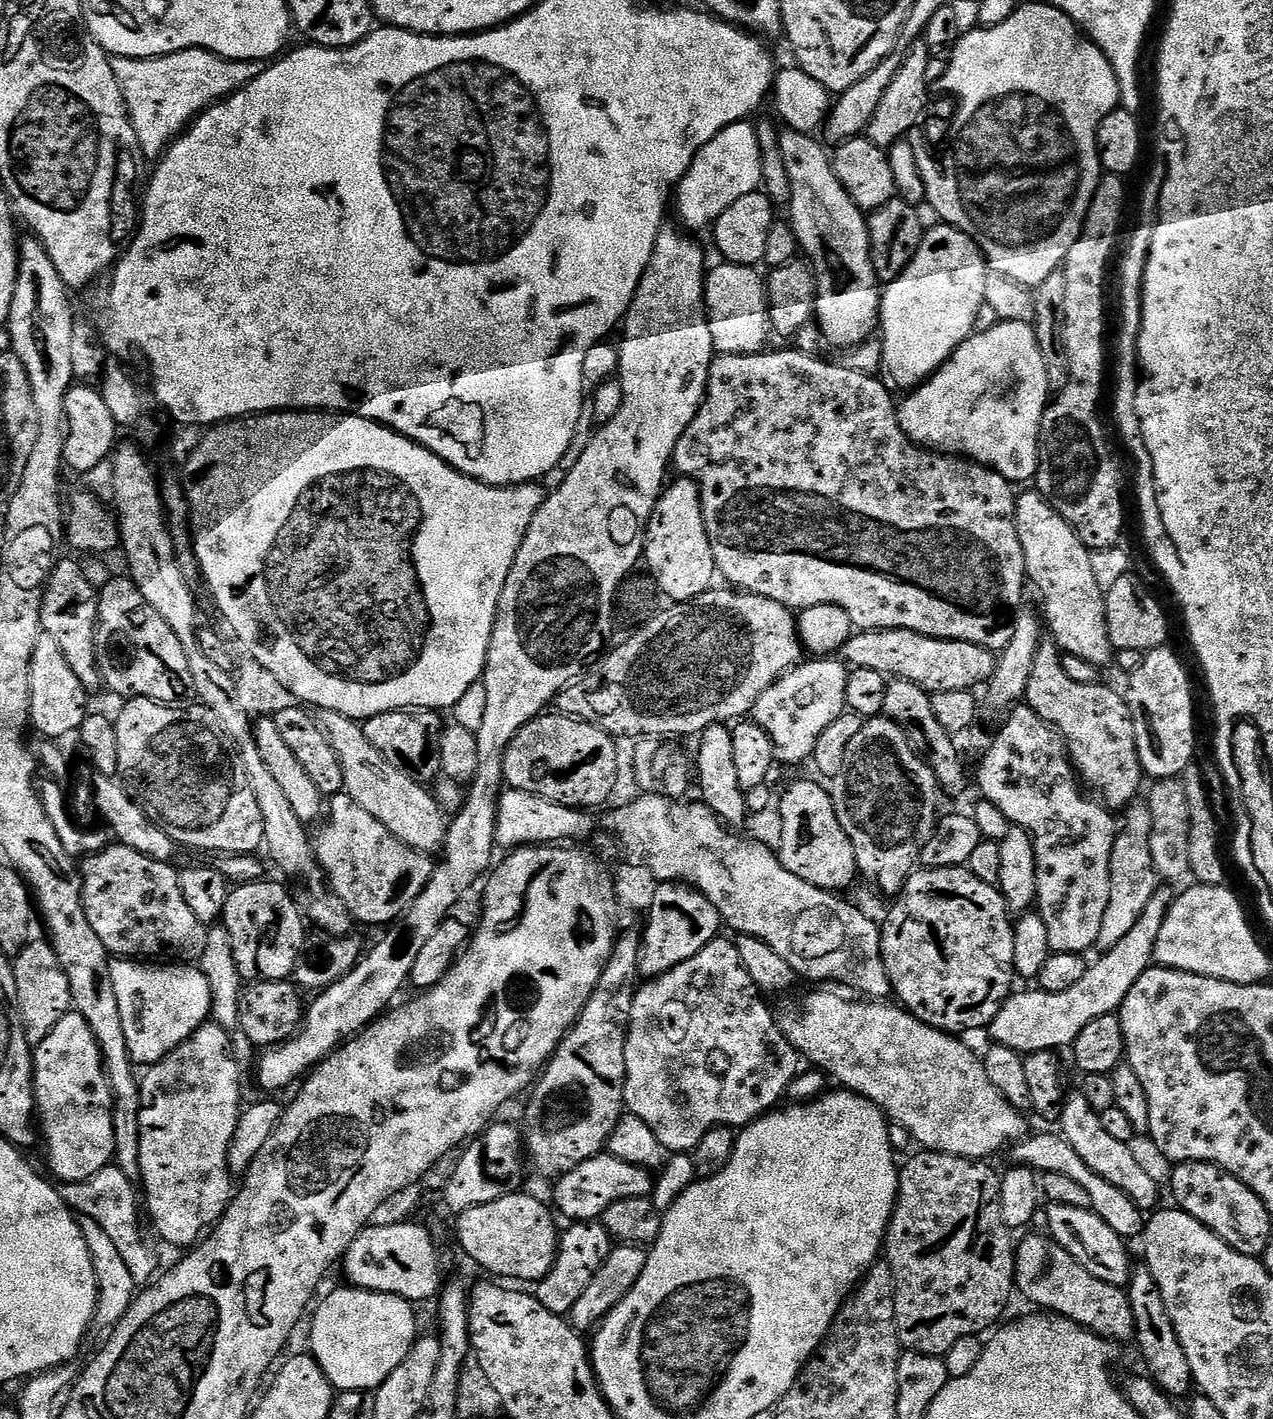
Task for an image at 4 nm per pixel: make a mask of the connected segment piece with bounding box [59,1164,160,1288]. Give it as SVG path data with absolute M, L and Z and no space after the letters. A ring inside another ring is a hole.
M111 1164L100 1170L90 1180L63 1185L59 1189L59 1194L73 1213L92 1218L113 1239L114 1248L125 1261L137 1287L145 1287L157 1277L160 1260L157 1252L146 1242L140 1228L142 1208L141 1205L140 1208L138 1206L140 1196L135 1181L128 1179L119 1167Z

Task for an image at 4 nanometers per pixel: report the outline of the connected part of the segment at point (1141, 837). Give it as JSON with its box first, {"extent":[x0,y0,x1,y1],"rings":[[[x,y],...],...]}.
{"extent":[1096,803,1158,954],"rings":[[[1133,803],[1123,816],[1122,827],[1117,831],[1114,850],[1110,854],[1110,902],[1106,902],[1106,915],[1102,918],[1102,930],[1098,930],[1096,943],[1096,948],[1104,954],[1133,930],[1158,887],[1154,858],[1150,854],[1151,816],[1147,803]]]}

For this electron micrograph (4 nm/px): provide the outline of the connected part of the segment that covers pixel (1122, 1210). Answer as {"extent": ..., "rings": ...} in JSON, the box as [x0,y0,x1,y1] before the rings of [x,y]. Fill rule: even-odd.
{"extent":[1011,1131,1146,1242],"rings":[[[1055,1131],[1052,1132],[1044,1132],[1041,1136],[1032,1134],[1021,1140],[1020,1143],[1011,1145],[1011,1163],[1033,1169],[1040,1174],[1045,1172],[1062,1174],[1065,1178],[1071,1178],[1073,1182],[1078,1182],[1078,1186],[1083,1186],[1086,1194],[1090,1194],[1092,1211],[1098,1214],[1098,1218],[1102,1218],[1102,1222],[1106,1222],[1106,1226],[1110,1226],[1110,1230],[1114,1230],[1114,1234],[1118,1234],[1126,1242],[1132,1242],[1135,1236],[1137,1239],[1143,1233],[1146,1223],[1145,1209],[1136,1205],[1134,1198],[1130,1198],[1130,1194],[1118,1190],[1118,1186],[1114,1186],[1113,1183],[1106,1182],[1106,1178],[1102,1178],[1102,1174],[1094,1174],[1094,1170],[1090,1170],[1090,1166],[1086,1166],[1086,1162],[1082,1162],[1082,1158],[1078,1158],[1074,1146],[1070,1146],[1070,1142],[1066,1142],[1063,1136]]]}

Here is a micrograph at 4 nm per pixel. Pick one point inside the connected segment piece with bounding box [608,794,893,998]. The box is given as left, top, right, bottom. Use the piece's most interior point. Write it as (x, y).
(824, 938)

